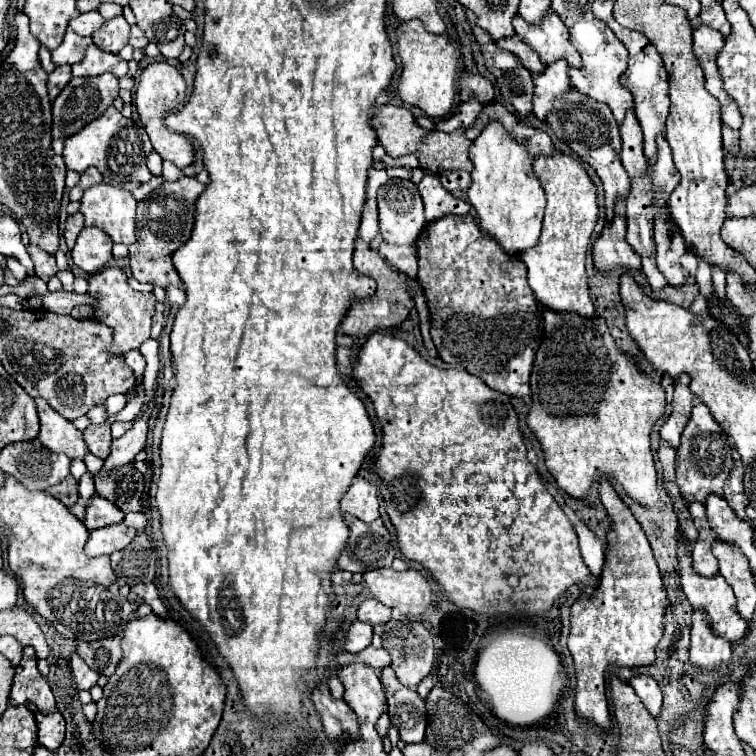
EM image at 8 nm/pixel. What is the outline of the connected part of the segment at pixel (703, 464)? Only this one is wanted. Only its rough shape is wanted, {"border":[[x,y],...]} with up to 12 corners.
{"border":[[696,403],[676,455],[686,503],[724,497],[732,447]]}

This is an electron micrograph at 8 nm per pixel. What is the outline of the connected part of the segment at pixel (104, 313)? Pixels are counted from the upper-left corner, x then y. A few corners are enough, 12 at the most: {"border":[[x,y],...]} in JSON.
{"border":[[118,265],[88,275],[120,355],[150,339],[156,297]]}

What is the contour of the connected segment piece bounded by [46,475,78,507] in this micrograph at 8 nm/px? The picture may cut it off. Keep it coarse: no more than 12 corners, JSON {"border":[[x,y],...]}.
{"border":[[68,475],[46,493],[66,507],[78,501],[78,481]]}

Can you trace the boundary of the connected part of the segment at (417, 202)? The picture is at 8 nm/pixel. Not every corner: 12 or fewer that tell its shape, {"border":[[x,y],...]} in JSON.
{"border":[[388,179],[378,189],[380,235],[414,243],[424,227],[418,187]]}

